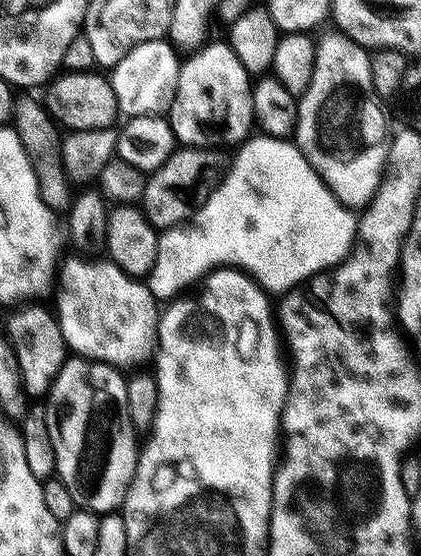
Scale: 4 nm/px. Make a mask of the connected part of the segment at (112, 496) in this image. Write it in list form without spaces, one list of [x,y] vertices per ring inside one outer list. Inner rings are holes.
[[[73,355],[58,370],[43,405],[50,442],[54,442],[56,476],[70,490],[77,509],[85,512],[115,513],[136,473],[138,452],[132,449],[134,429],[126,406],[126,380],[120,376],[108,364]]]

